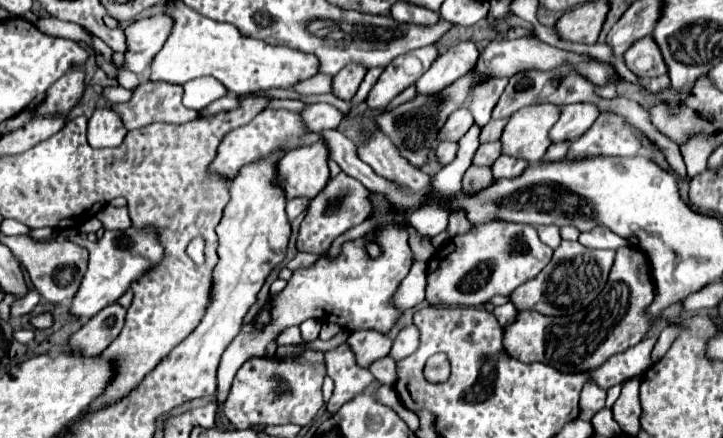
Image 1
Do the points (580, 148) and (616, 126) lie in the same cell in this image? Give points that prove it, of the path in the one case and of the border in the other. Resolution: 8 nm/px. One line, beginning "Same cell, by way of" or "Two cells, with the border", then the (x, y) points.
Same cell, by way of (601, 129)

